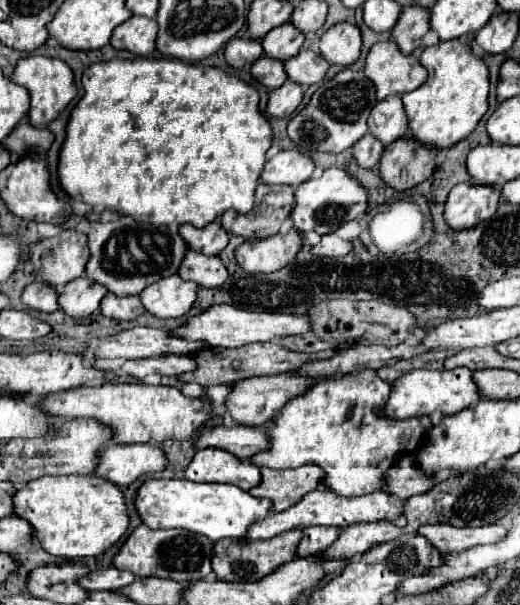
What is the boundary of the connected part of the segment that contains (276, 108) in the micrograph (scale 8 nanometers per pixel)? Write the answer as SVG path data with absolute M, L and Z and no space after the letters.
M286 82L282 84L280 88L272 90L270 92L270 98L268 98L268 108L266 112L270 116L290 116L302 102L302 96L304 96L304 86L302 84L296 84L296 82Z

